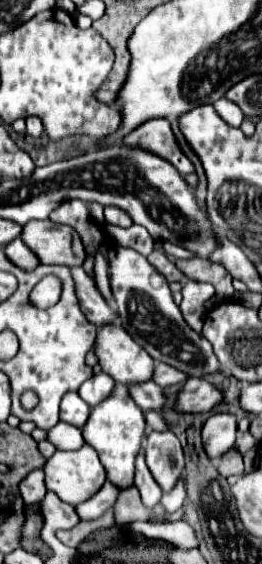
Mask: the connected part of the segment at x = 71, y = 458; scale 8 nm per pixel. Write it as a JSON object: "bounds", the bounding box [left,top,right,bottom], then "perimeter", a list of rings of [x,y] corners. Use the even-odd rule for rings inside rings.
{"bounds":[43,445,105,505],"perimeter":[[[83,445],[79,451],[55,451],[43,471],[45,487],[73,505],[89,499],[105,483],[105,471],[89,445]]]}

